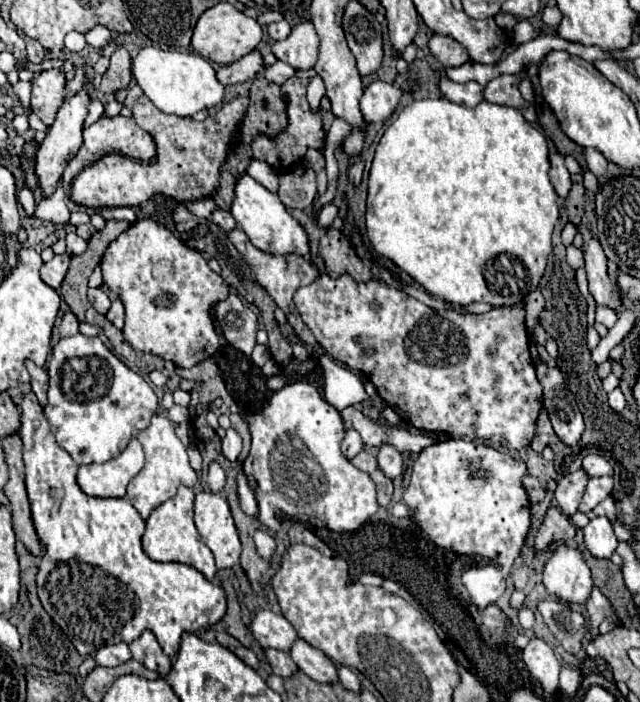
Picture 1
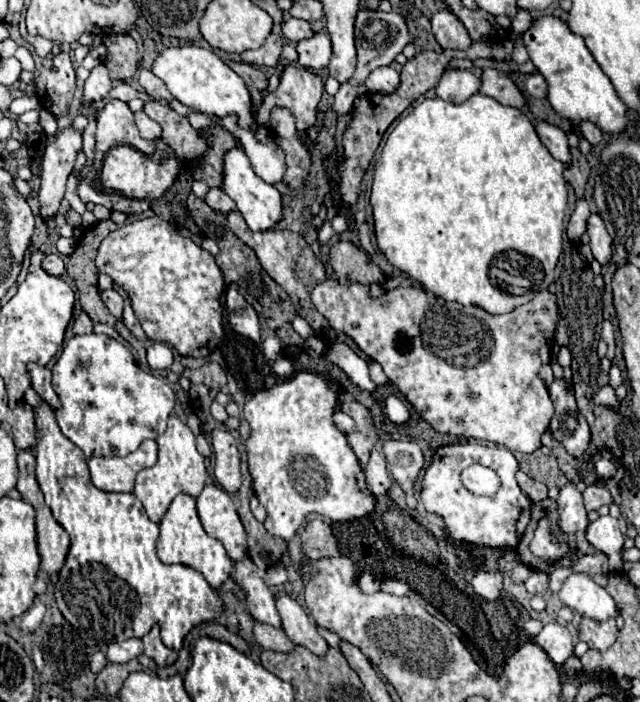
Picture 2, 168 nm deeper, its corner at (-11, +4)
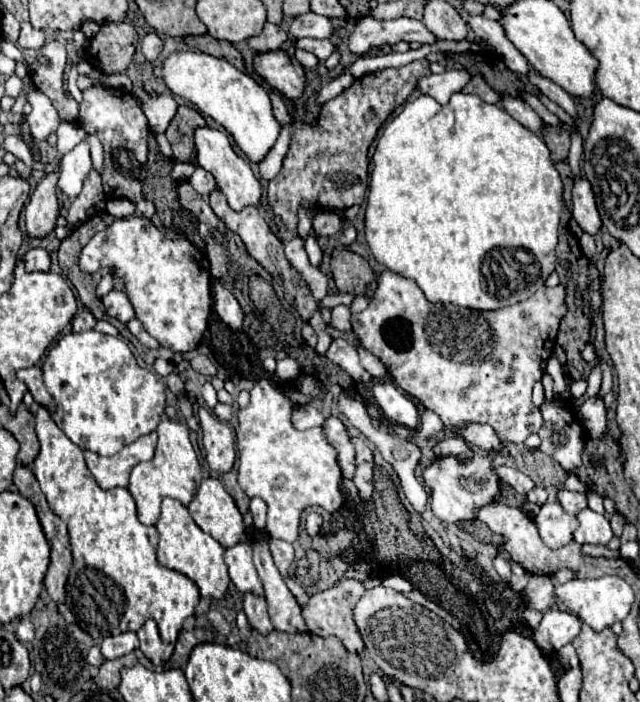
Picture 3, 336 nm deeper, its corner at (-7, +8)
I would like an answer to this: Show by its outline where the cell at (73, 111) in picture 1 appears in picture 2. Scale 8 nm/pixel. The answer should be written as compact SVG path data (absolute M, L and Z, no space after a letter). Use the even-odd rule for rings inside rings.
M72 127L58 133L56 139L46 147L40 169L42 183L38 191L40 217L44 221L50 221L58 213L60 201L64 199L66 191L66 179L74 169L74 159L80 149L82 149L82 135Z

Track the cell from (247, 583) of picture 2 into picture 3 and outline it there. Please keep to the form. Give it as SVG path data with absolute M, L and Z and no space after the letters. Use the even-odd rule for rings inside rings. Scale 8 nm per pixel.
M238 543L224 553L224 561L230 571L230 579L236 585L236 589L246 595L252 593L256 597L264 597L262 581L254 569L252 563L252 547L248 543Z

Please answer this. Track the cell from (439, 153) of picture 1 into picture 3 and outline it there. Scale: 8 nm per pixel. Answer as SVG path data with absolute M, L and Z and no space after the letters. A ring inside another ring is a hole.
M454 93L446 105L440 105L436 99L428 95L420 95L414 101L408 101L404 109L388 123L384 129L376 151L372 155L372 175L370 175L370 193L368 193L368 207L366 207L366 241L372 249L372 255L378 263L386 265L390 271L414 279L420 289L426 293L428 301L444 301L476 311L488 309L502 309L526 301L532 297L544 281L554 271L554 249L558 245L558 223L562 213L562 181L552 163L550 151L540 137L536 137L530 129L520 125L514 117L510 117L500 105L490 105L476 95L468 93ZM524 251L528 257L522 263L516 255Z

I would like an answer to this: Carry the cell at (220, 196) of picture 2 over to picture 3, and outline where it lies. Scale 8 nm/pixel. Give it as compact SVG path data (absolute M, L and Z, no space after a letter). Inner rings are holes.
M196 167L194 175L192 175L188 181L190 181L190 185L192 185L204 199L208 199L210 193L216 189L216 181L214 181L214 177L212 177L208 171L200 169L200 167Z

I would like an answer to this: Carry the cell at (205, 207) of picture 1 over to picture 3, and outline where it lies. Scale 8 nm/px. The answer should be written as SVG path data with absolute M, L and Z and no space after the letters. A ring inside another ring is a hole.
M176 163L174 165L174 169L172 169L172 179L174 181L186 181L186 179L190 179L190 175L194 173L194 165L192 163Z

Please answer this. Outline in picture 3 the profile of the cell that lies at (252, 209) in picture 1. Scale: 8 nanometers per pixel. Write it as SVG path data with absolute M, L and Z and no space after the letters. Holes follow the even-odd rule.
M200 127L200 129L196 129L194 141L196 141L196 163L202 169L206 169L208 173L214 175L216 185L226 195L228 205L234 211L242 211L248 205L258 205L260 203L260 199L262 199L262 185L254 177L250 165L242 157L236 155L236 151L232 149L230 139L228 139L228 135L224 131L210 129L210 127Z

